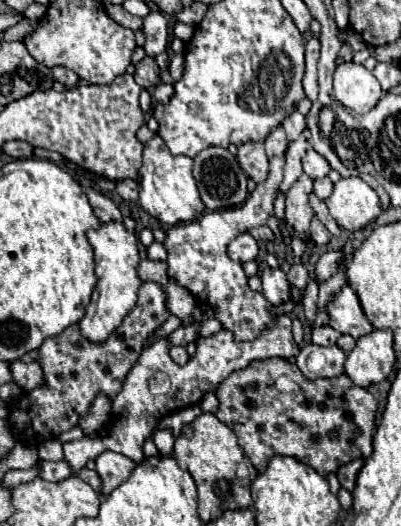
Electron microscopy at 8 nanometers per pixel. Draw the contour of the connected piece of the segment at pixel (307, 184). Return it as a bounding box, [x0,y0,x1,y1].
[285,176,313,234]

